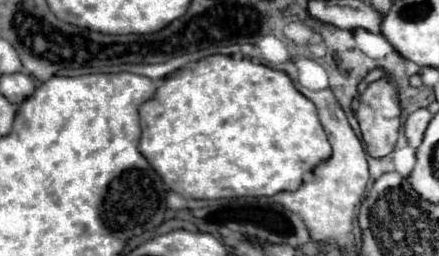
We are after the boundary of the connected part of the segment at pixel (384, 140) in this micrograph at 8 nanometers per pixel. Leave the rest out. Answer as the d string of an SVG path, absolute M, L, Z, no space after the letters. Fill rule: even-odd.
M384 76L364 90L360 96L360 108L356 112L360 130L362 130L362 140L366 144L366 150L374 158L388 156L394 150L394 144L398 140L400 132L400 100L398 100L398 88L390 76Z

